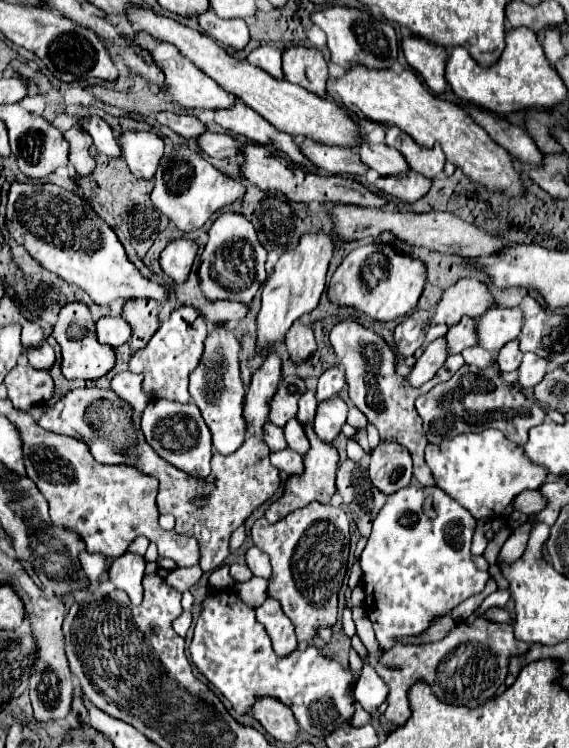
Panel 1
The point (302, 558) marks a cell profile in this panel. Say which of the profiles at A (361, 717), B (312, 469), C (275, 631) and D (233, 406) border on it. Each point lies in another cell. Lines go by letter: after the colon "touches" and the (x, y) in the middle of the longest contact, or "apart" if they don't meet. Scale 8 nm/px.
A: apart
B: touches (294, 510)
C: touches (286, 615)
D: apart

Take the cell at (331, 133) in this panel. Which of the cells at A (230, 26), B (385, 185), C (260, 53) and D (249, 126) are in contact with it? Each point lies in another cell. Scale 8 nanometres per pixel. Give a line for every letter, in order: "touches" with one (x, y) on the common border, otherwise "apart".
A: touches (214, 39)
B: apart
C: touches (264, 70)
D: touches (267, 119)

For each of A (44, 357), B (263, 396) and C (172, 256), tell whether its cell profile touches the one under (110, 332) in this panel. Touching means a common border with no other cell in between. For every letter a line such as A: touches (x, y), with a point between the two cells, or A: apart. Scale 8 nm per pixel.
A: apart
B: apart
C: apart

